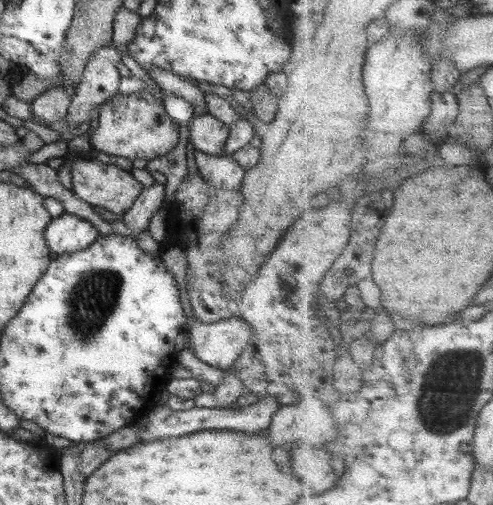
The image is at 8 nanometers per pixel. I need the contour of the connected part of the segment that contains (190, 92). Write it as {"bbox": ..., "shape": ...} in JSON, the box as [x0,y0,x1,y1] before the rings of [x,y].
{"bbox":[145,67,207,116],"shape":[[[151,67],[145,69],[149,76],[161,87],[165,95],[175,95],[175,97],[183,98],[193,105],[195,116],[207,114],[207,102],[205,99],[205,92],[203,92],[196,83],[175,75],[171,71],[165,71],[161,67]]]}

